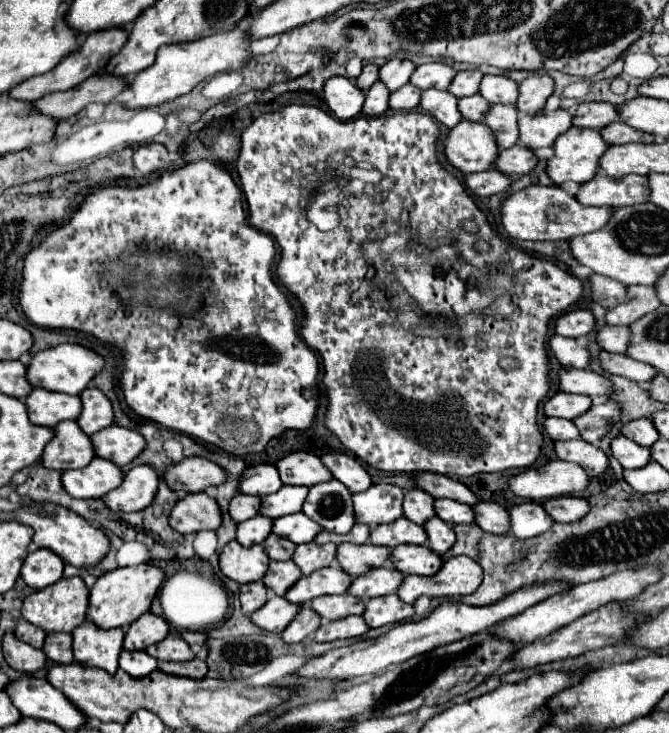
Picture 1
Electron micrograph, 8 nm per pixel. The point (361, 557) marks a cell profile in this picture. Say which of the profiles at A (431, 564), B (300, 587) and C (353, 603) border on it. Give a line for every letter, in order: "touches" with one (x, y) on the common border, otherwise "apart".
A: touches (389, 557)
B: touches (344, 570)
C: apart

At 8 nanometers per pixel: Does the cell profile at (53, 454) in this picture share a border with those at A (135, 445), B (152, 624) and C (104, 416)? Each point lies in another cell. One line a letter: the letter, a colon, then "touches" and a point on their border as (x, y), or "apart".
A: touches (93, 445)
B: apart
C: touches (82, 429)

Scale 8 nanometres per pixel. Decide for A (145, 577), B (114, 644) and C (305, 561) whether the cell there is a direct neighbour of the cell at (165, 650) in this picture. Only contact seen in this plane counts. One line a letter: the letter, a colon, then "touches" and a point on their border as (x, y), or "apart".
A: apart
B: apart
C: apart

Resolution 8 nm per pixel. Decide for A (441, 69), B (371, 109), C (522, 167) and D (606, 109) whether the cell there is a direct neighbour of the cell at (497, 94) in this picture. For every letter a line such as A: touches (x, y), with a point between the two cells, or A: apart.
A: apart
B: apart
C: apart
D: apart

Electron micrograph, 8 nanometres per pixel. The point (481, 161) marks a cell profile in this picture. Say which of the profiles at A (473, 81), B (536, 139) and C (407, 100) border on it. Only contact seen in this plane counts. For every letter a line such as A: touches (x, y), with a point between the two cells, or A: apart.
A: apart
B: apart
C: apart

